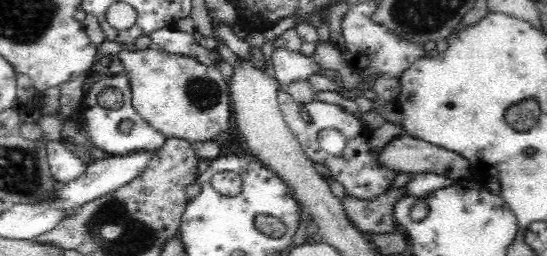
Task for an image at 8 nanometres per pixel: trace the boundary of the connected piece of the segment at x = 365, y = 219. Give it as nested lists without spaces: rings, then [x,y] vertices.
[[[405,187],[392,188],[373,200],[345,195],[342,200],[344,214],[359,232],[365,234],[387,234],[395,230],[394,205],[407,197]]]

